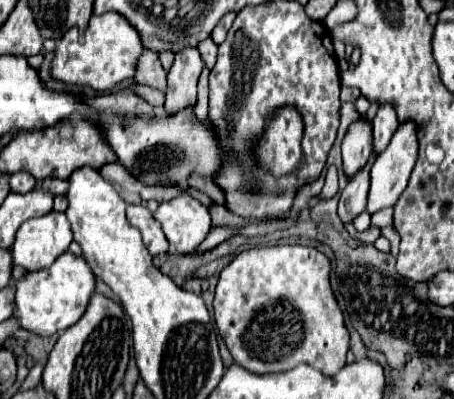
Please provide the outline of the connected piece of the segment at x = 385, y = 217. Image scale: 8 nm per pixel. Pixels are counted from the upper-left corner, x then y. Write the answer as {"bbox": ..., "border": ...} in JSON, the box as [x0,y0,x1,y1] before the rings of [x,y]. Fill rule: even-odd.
{"bbox":[371,209,392,228],"border":[[[383,209],[371,216],[371,225],[384,228],[392,225],[392,209]]]}

